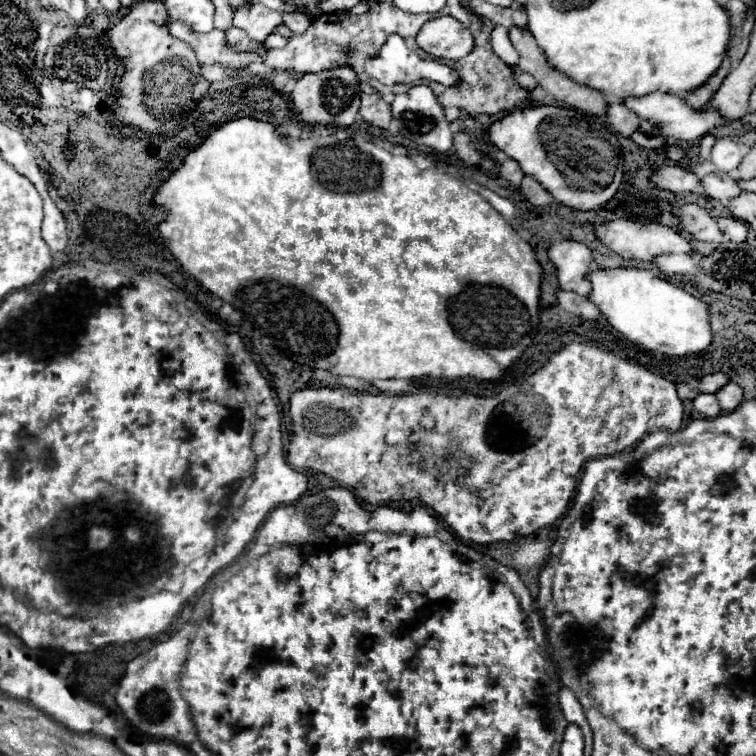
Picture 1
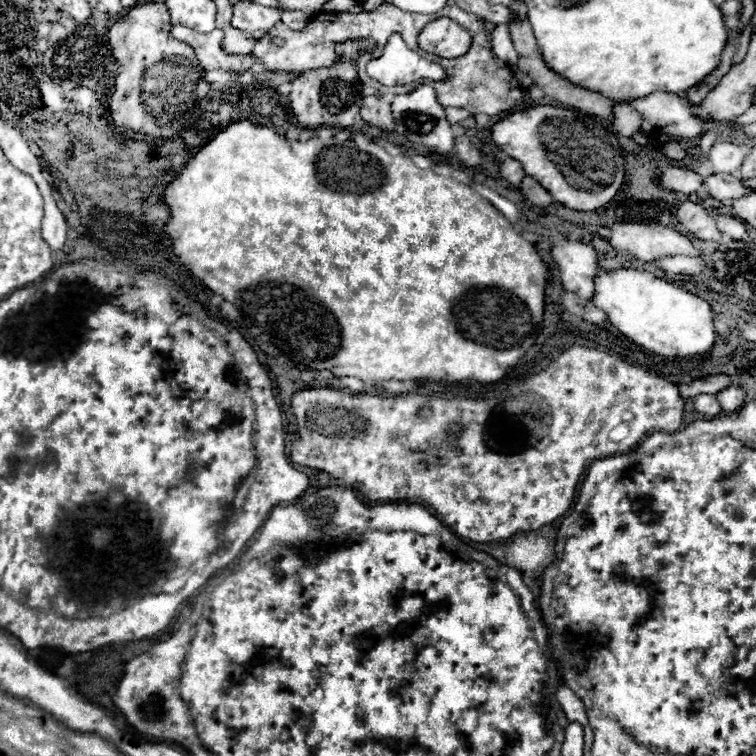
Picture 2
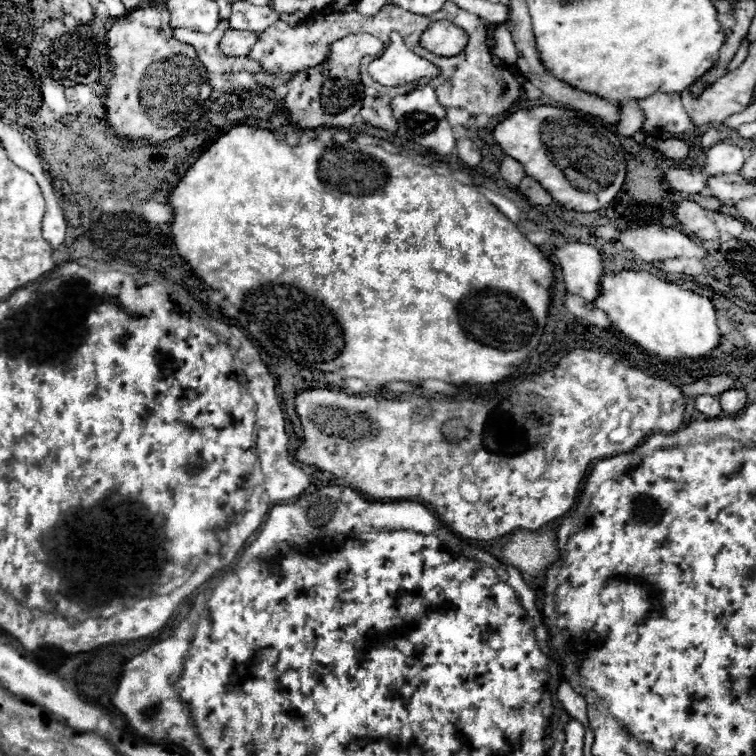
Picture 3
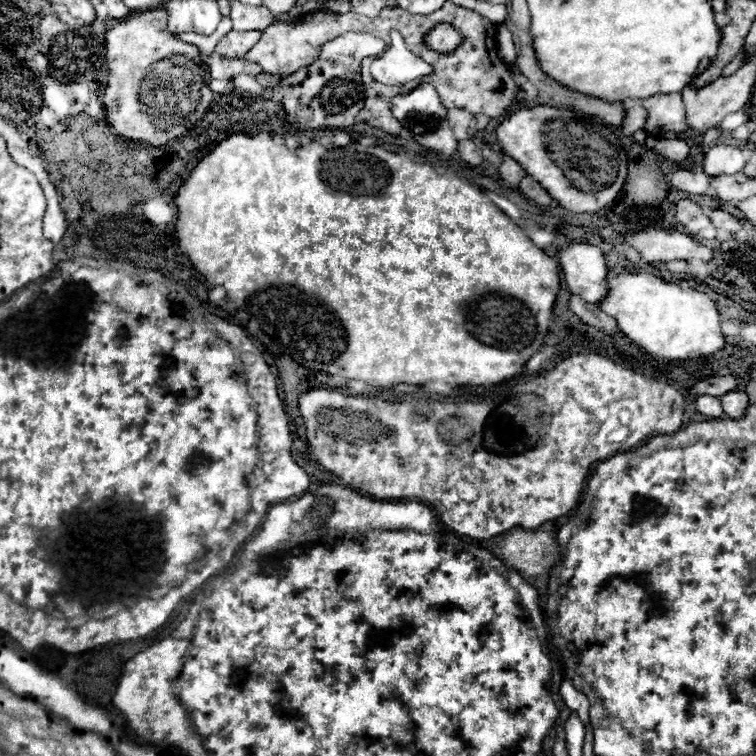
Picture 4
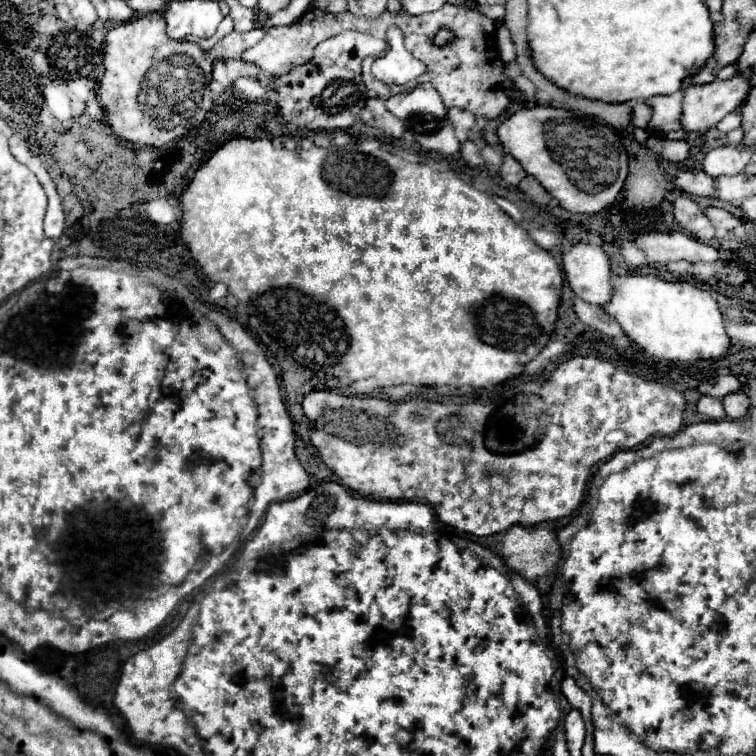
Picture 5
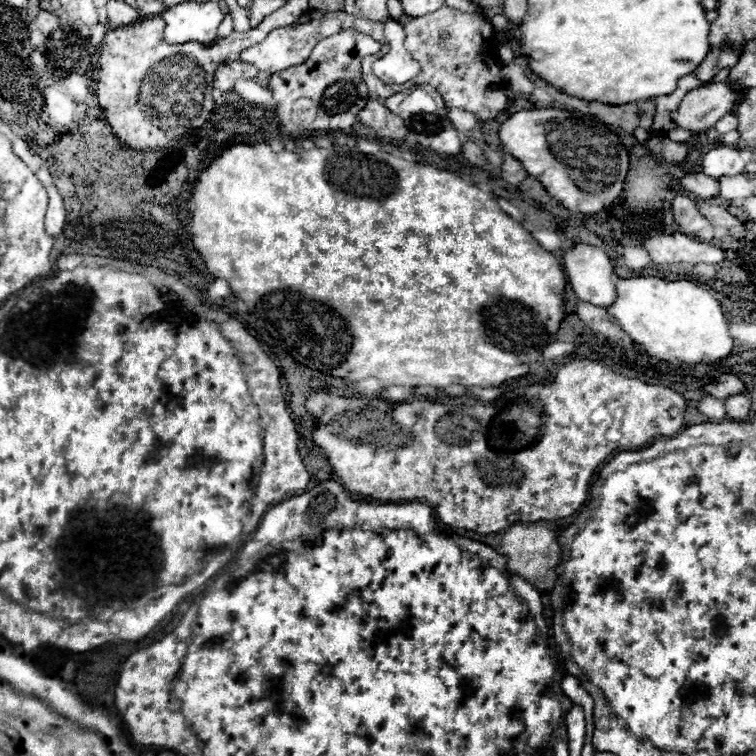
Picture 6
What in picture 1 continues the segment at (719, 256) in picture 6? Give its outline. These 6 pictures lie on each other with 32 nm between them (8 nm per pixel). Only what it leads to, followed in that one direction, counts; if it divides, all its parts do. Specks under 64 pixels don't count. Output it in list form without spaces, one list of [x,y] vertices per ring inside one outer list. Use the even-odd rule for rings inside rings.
[[[616,218],[604,224],[596,224],[596,236],[602,244],[626,260],[652,260],[658,254],[694,254],[694,248],[686,238],[662,224],[638,224],[626,218]]]

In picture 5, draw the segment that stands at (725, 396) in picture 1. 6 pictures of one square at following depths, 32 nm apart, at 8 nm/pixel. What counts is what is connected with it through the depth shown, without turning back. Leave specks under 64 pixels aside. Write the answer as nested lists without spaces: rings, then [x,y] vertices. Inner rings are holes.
[[[736,392],[736,394],[728,394],[724,400],[724,412],[728,418],[744,418],[750,410],[750,398],[744,392]]]

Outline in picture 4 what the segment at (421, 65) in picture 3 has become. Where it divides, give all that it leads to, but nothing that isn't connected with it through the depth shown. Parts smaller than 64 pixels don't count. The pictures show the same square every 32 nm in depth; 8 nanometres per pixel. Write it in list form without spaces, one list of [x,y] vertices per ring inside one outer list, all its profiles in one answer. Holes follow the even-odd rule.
[[[390,30],[390,42],[386,52],[376,58],[370,66],[372,76],[388,86],[406,84],[428,74],[428,64],[416,58],[404,44],[404,38],[398,30]]]

